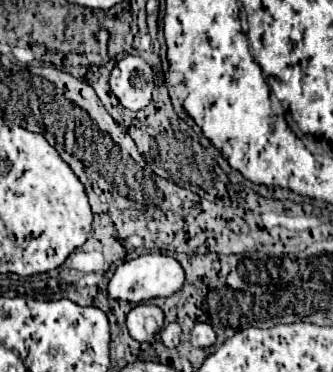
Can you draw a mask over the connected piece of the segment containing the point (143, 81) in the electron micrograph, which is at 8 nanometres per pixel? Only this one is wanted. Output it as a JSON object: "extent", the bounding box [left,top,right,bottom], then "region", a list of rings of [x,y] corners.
{"extent":[110,56,152,110],"region":[[[124,56],[110,74],[110,88],[128,110],[142,110],[152,98],[152,68],[140,56]]]}

